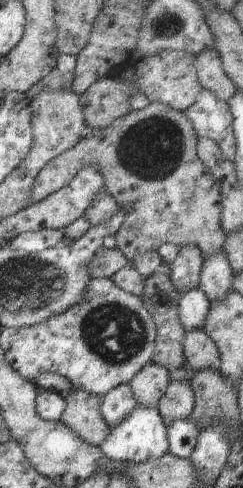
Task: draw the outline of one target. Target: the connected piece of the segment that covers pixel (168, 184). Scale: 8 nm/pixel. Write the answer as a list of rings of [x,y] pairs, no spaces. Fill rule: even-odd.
[[[151,102],[149,106],[144,107],[144,109],[134,111],[131,110],[130,114],[124,115],[124,117],[116,118],[110,126],[107,128],[102,128],[101,130],[90,129],[86,132],[84,137],[76,143],[74,147],[63,151],[60,155],[57,155],[51,162],[48,162],[44,169],[40,170],[40,173],[36,176],[31,194],[29,199],[29,205],[34,205],[35,203],[41,202],[46,199],[49,195],[60,191],[65,185],[68,185],[74,176],[82,169],[84,166],[98,166],[100,173],[102,174],[105,187],[107,192],[116,200],[116,203],[123,207],[123,205],[128,204],[132,211],[128,213],[130,221],[123,221],[124,225],[120,226],[120,229],[115,233],[115,238],[117,241],[117,248],[127,257],[128,261],[136,259],[138,255],[145,254],[146,252],[156,252],[161,245],[170,242],[179,248],[184,246],[189,246],[190,244],[198,246],[200,248],[203,259],[210,259],[210,256],[214,254],[219,254],[224,251],[226,234],[223,232],[221,226],[221,211],[222,211],[222,196],[219,187],[217,186],[216,180],[213,175],[208,171],[207,167],[199,160],[197,156],[197,131],[194,129],[192,122],[186,117],[184,112],[174,110],[165,103]]]

